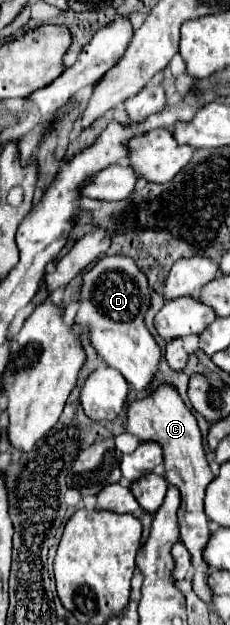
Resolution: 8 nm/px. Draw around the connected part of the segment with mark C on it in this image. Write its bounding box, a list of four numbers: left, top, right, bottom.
[126,385,214,603]

